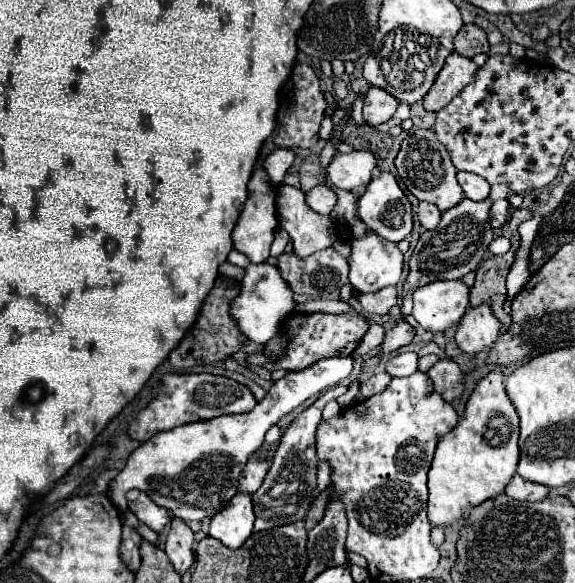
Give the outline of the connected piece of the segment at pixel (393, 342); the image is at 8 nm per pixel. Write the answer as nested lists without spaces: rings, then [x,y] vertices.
[[[402,320],[396,322],[396,326],[390,328],[390,330],[386,332],[386,336],[384,336],[382,352],[394,352],[394,350],[410,344],[412,338],[414,338],[414,334],[416,334],[416,332],[414,332],[414,328],[412,328],[410,324],[406,324],[406,322],[402,322]]]

